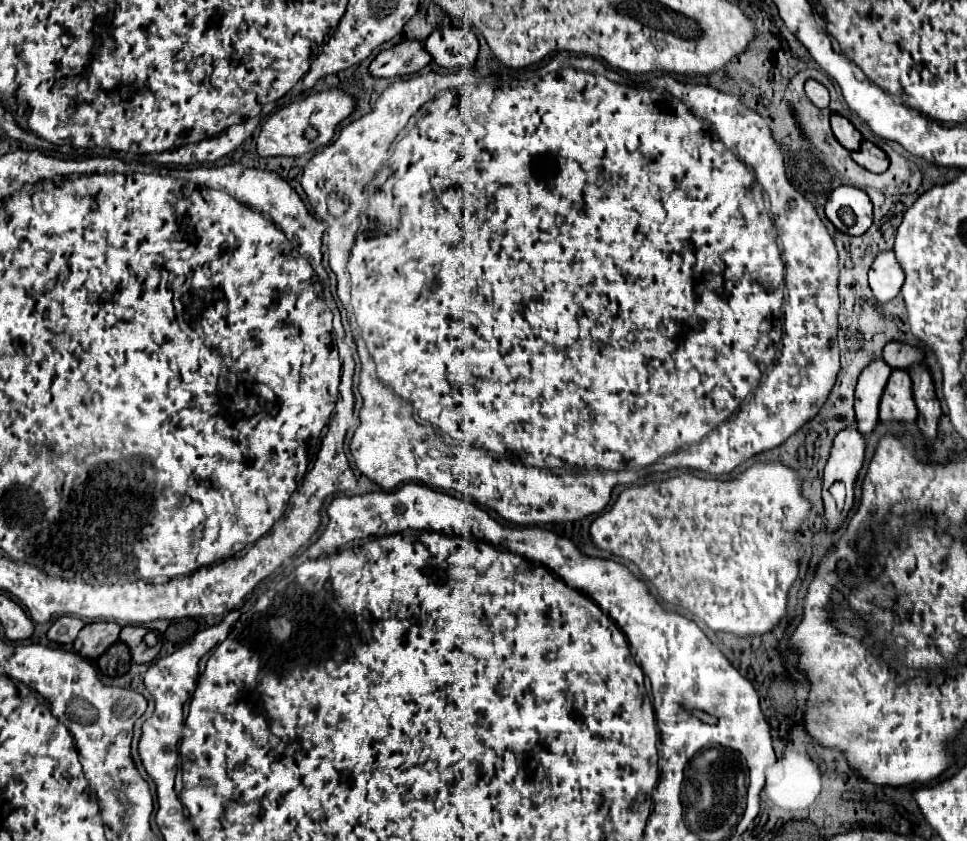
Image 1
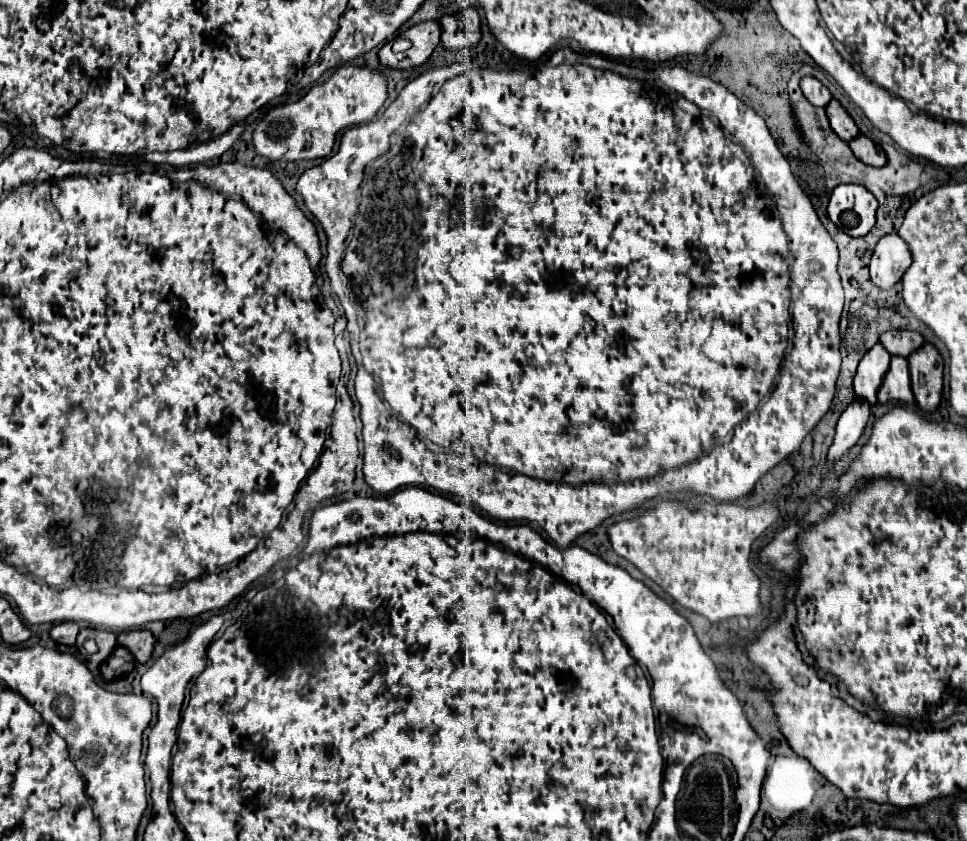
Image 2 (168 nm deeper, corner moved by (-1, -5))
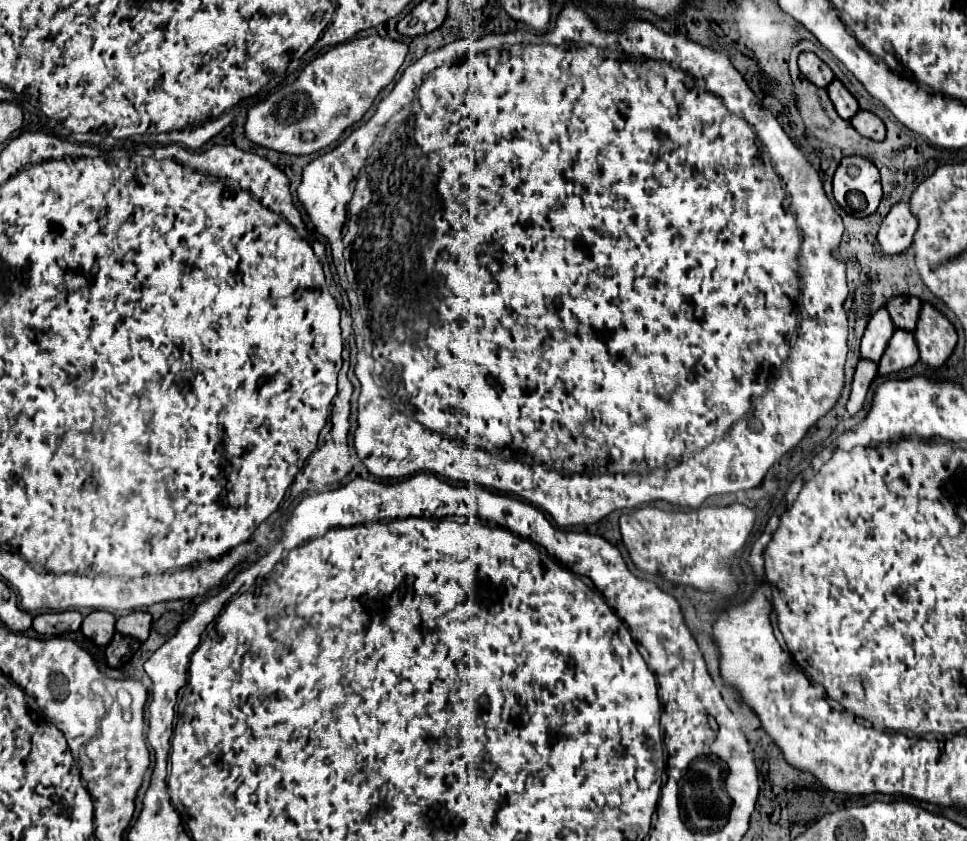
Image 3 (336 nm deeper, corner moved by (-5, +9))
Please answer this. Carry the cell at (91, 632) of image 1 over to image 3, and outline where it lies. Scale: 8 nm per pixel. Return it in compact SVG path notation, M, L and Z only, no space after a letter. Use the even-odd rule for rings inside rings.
M90 612L82 622L82 634L94 640L98 646L106 646L114 636L116 618L110 612Z

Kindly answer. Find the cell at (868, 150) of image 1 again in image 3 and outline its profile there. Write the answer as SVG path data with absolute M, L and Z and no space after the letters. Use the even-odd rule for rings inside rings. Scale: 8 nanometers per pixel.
M860 110L858 114L854 114L850 118L850 124L866 138L872 138L872 140L884 140L886 136L886 128L884 128L884 122L872 114L872 112L866 112L866 110Z

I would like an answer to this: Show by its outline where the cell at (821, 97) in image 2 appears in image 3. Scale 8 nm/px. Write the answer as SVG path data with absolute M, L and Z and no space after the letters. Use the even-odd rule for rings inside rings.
M802 52L798 56L798 66L800 66L800 72L816 86L820 88L826 88L832 80L834 80L834 74L832 70L828 68L828 64L824 64L814 52Z

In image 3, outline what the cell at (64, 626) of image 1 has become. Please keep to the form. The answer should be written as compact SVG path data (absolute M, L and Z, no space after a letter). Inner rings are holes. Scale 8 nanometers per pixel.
M76 610L68 612L48 612L34 618L32 628L44 636L60 636L66 632L76 632L82 624L82 614Z

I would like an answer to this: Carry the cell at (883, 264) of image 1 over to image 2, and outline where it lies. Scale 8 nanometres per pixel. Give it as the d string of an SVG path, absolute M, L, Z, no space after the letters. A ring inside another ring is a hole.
M888 234L876 244L870 262L870 278L880 290L890 290L902 280L910 264L912 258L908 246L900 240L898 234Z

